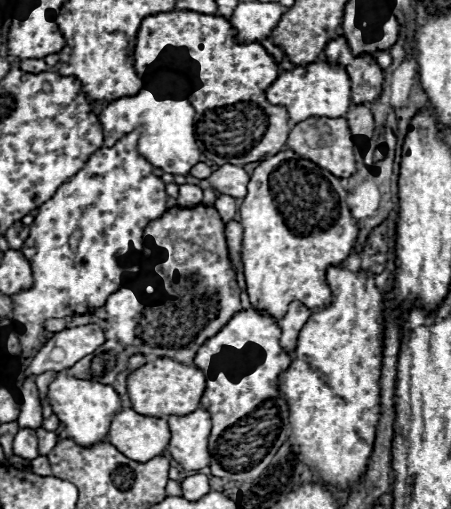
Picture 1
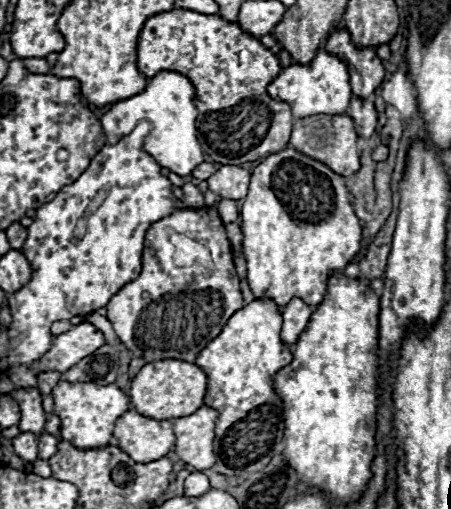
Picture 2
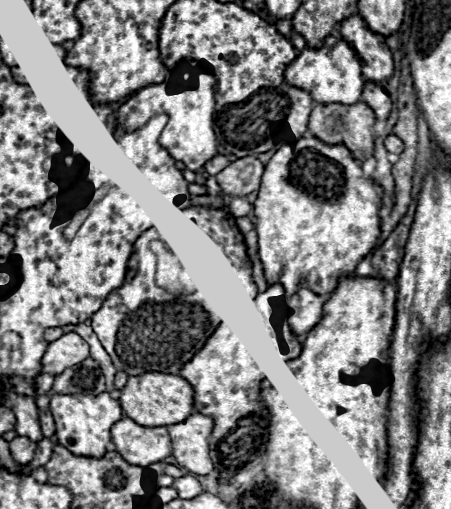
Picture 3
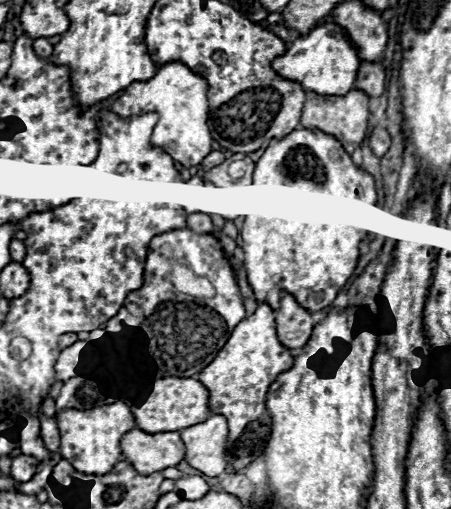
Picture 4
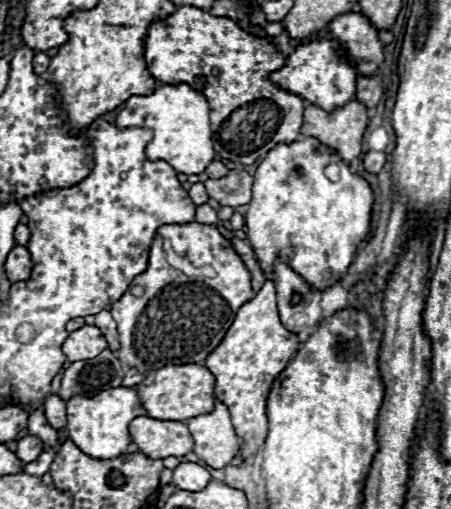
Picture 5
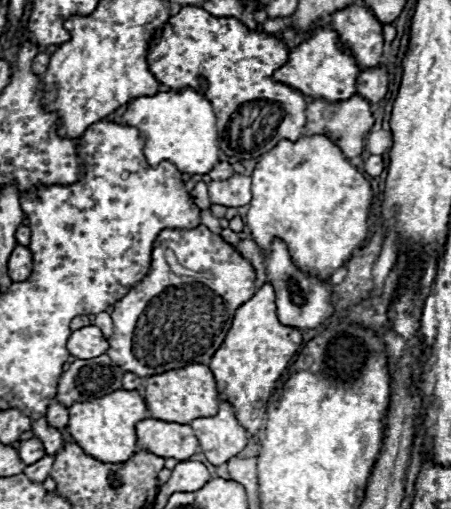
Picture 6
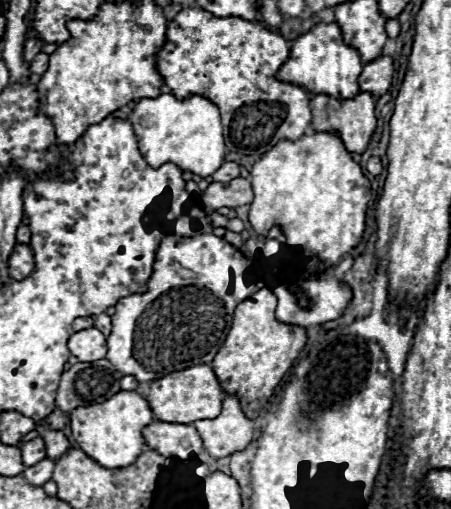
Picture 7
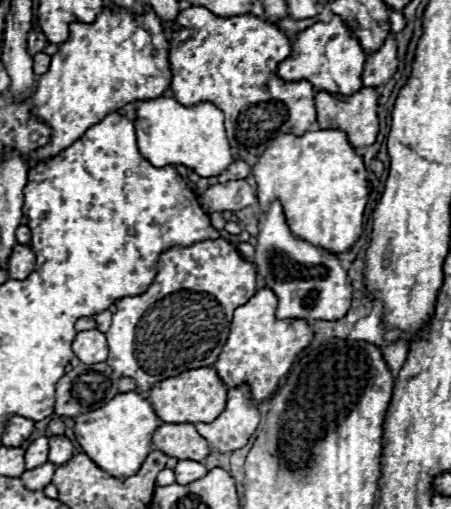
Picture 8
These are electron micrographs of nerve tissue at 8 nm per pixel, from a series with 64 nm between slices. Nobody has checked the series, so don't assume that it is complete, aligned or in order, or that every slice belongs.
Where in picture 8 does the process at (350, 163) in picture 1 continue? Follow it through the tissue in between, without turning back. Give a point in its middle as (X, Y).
(357, 114)

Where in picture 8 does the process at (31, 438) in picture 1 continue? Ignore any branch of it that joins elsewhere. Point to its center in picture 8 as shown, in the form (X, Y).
(37, 453)

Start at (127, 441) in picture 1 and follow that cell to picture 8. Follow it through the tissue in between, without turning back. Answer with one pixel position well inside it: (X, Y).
(181, 441)

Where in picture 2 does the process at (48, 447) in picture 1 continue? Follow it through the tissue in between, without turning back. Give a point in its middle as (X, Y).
(48, 443)

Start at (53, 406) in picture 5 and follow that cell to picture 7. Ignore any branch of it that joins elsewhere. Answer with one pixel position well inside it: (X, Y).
(57, 419)

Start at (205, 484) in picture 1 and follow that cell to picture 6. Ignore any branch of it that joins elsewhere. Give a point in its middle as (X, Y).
(189, 476)

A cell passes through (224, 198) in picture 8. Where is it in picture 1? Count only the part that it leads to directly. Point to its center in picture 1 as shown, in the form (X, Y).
(232, 180)

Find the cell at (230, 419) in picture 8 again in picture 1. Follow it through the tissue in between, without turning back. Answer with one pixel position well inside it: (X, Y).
(188, 435)

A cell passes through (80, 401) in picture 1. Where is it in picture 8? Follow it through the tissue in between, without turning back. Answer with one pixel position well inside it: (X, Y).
(118, 438)

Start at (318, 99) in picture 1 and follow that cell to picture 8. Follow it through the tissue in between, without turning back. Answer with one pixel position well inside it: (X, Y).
(328, 54)

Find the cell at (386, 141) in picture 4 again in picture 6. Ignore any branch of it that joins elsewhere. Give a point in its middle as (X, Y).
(374, 166)

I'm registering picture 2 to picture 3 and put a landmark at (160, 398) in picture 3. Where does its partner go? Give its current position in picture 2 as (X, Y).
(175, 388)

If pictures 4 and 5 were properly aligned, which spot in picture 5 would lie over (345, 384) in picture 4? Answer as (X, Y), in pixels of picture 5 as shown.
(347, 373)

